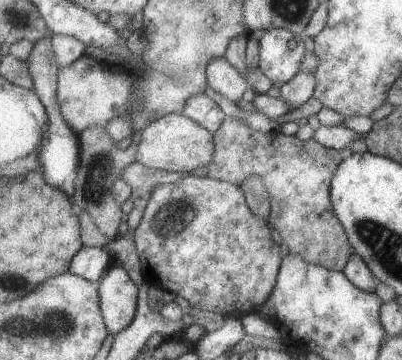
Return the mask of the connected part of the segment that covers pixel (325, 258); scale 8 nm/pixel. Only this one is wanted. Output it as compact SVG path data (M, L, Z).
M225 116L219 129L212 135L213 155L211 155L211 161L205 165L207 169L205 175L213 180L221 180L237 186L247 181L251 175L259 177L270 200L267 223L271 229L277 231L281 243L287 248L287 253L301 257L305 263L313 263L331 271L342 272L352 252L345 231L333 214L329 198L329 183L344 153L321 147L317 141L300 141L296 136L282 135L277 129L268 133L255 131L237 117Z

